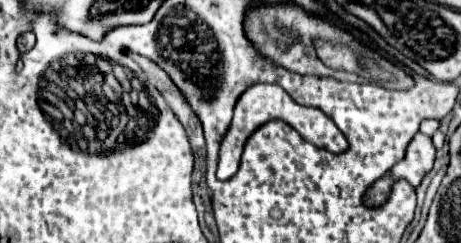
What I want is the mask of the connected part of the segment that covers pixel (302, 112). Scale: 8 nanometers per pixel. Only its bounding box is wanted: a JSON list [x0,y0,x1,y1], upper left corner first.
[216,85,348,179]

